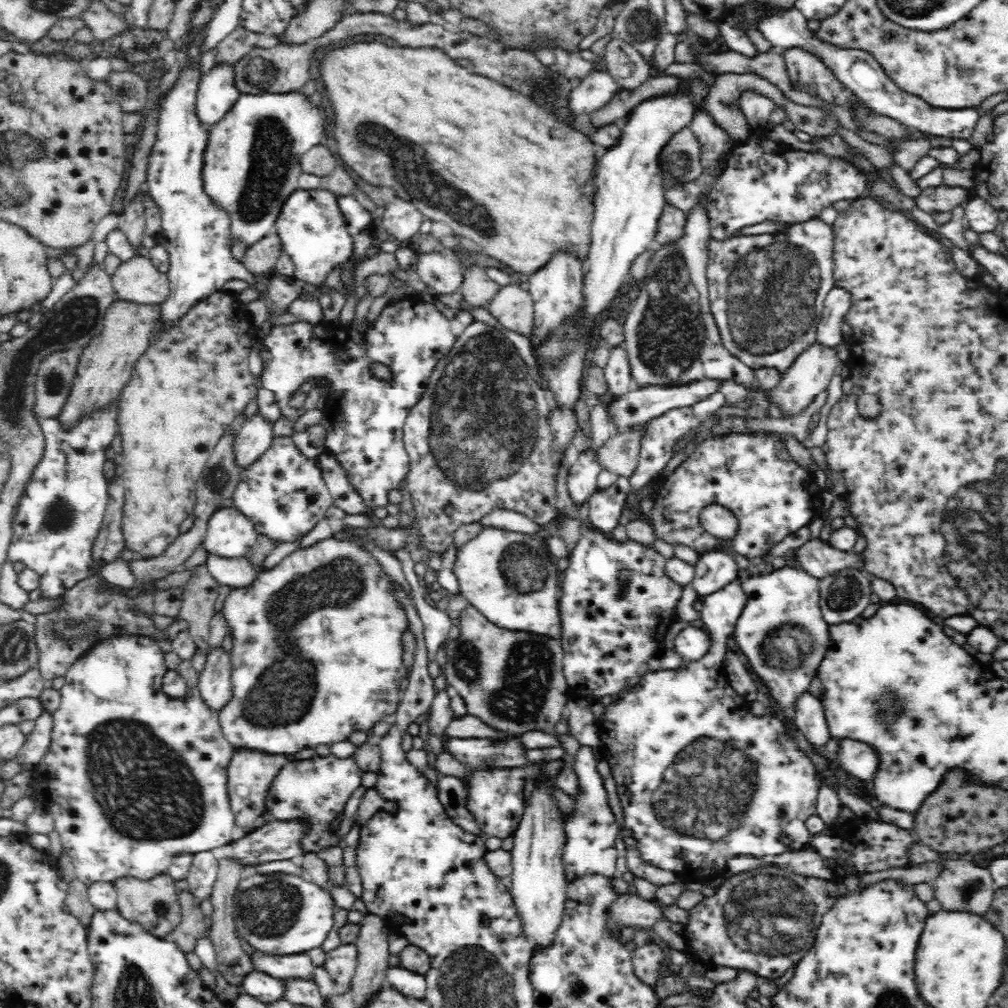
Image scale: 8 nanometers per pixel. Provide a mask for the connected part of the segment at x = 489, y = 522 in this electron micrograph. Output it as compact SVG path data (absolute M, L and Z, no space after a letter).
M497 508L483 514L477 523L484 527L502 527L502 529L522 531L522 533L526 534L536 534L542 528L546 528L546 525L540 525L530 520L525 514L505 508Z

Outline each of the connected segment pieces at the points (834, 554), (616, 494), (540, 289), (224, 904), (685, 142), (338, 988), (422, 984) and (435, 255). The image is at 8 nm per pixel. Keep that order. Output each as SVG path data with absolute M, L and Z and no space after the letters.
M810 538L808 542L791 553L794 556L792 560L798 562L799 568L816 578L822 578L846 568L864 571L862 553L838 550L820 538Z
M616 483L588 498L588 522L594 530L609 534L620 525L625 494Z
M558 249L541 267L528 276L525 287L530 291L533 300L535 319L535 330L529 339L534 349L541 340L544 340L548 332L560 328L564 320L577 315L583 305L583 298L581 298L581 280L585 271L583 264L584 260L580 259L572 249Z
M236 857L222 858L219 862L216 883L210 894L214 910L209 918L208 937L216 950L218 970L230 984L238 987L246 974L253 969L249 956L242 950L234 918L236 890L246 874L247 869L241 860L237 860Z
M689 126L672 134L657 156L657 165L665 192L703 175L704 167L699 161L699 144Z
M355 944L339 945L325 953L325 960L321 966L331 980L334 994L342 996L351 990L350 983L357 965L357 946Z
M402 964L388 966L385 970L385 984L404 996L419 999L424 998L427 989L425 975L406 969Z
M418 252L417 274L424 284L434 290L437 297L460 291L464 265L457 254L443 252Z

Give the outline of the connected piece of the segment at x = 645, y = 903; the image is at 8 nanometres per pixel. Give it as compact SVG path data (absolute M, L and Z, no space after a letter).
M619 893L605 910L605 930L616 935L626 928L652 928L662 918L666 915L658 900Z

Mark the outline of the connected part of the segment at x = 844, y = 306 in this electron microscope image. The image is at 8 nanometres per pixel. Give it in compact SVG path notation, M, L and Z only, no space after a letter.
M834 285L825 294L823 309L817 323L817 340L831 348L843 342L842 323L852 304L852 293L840 285Z

